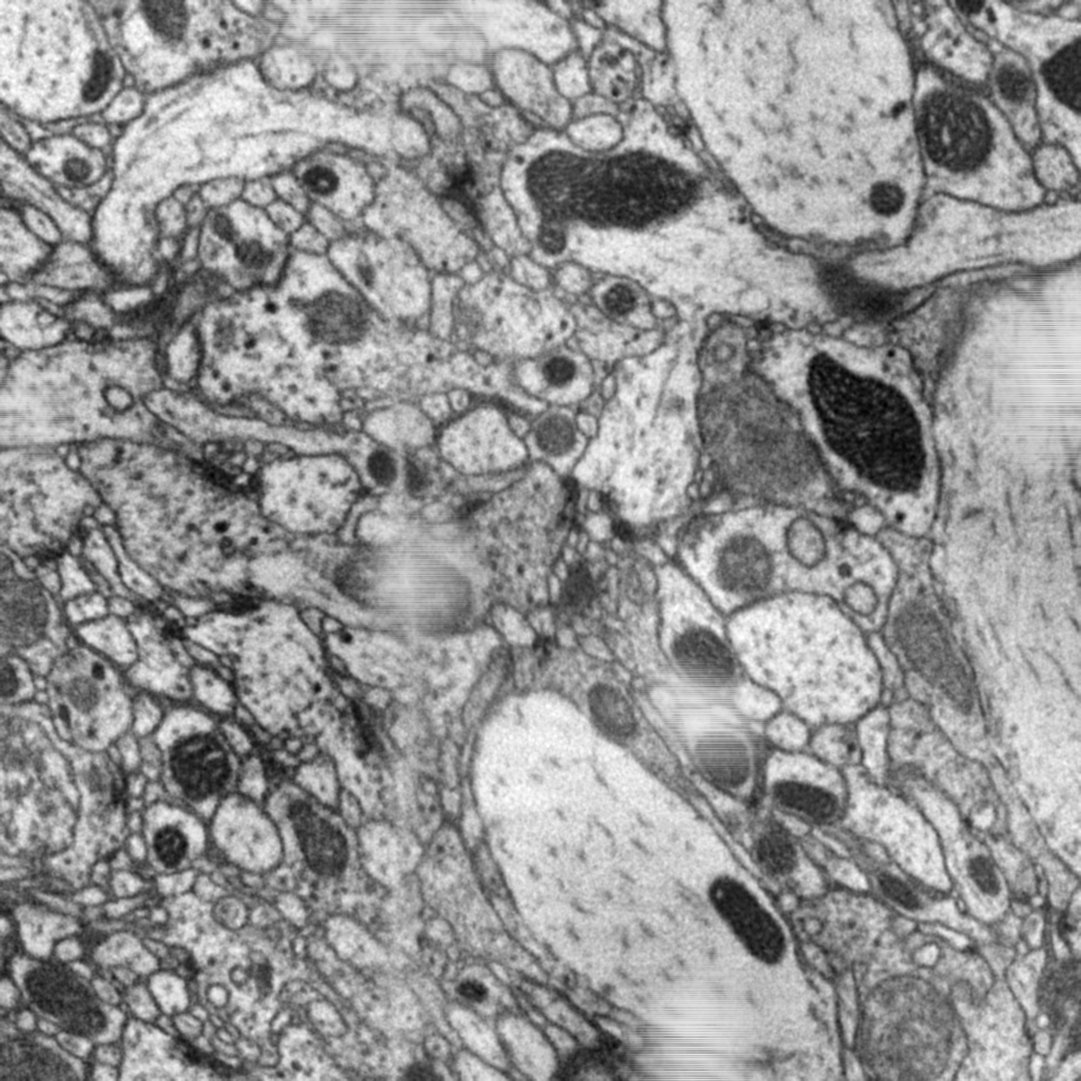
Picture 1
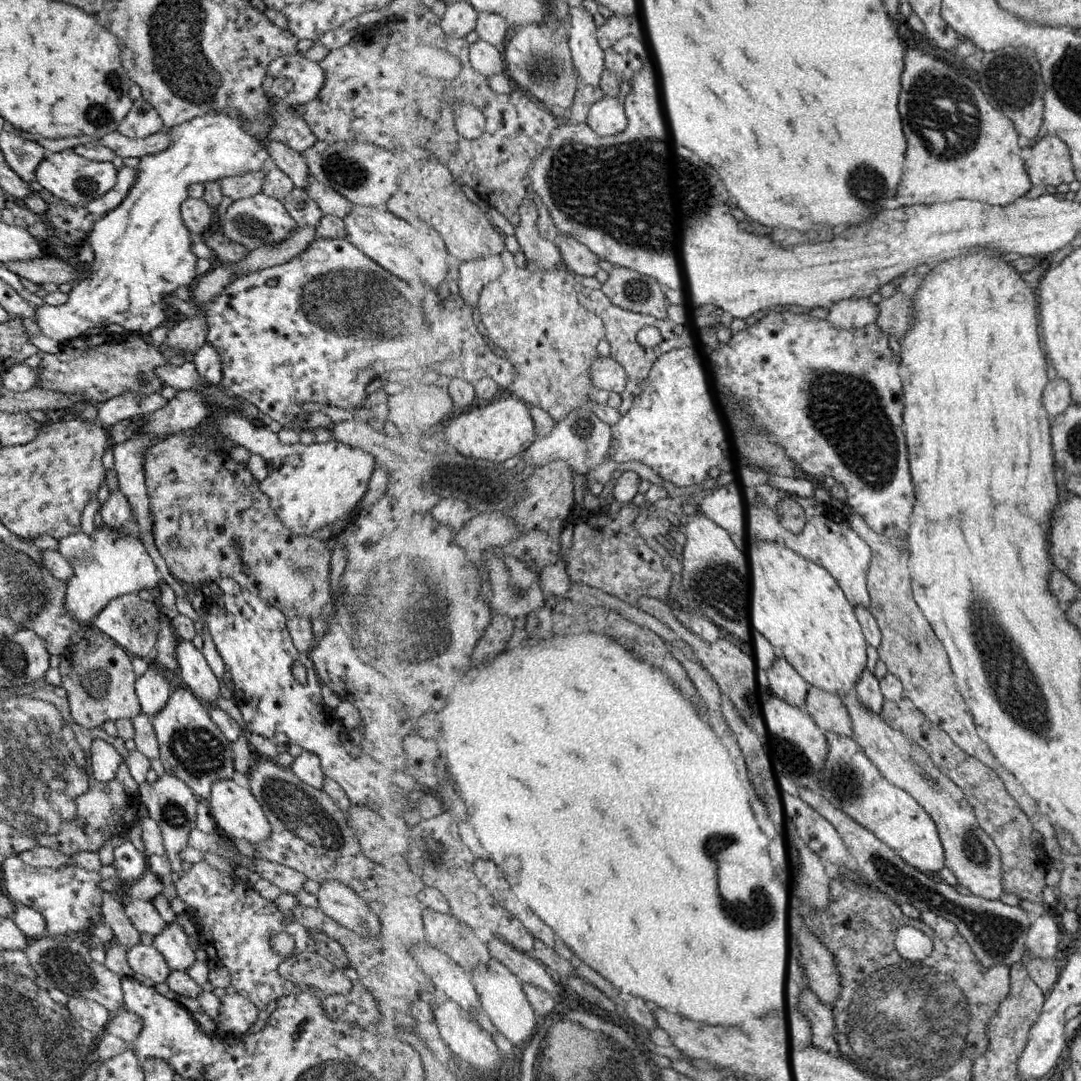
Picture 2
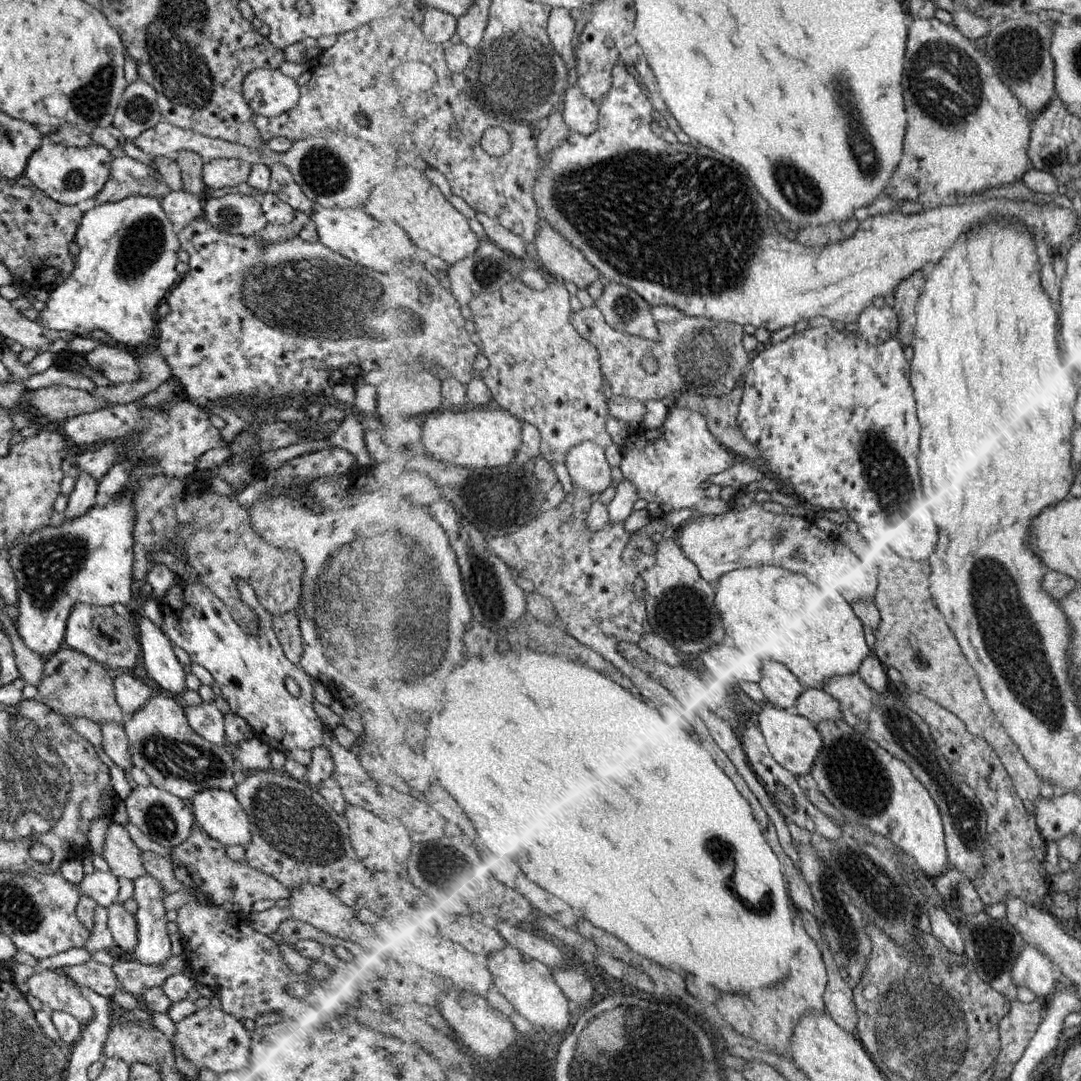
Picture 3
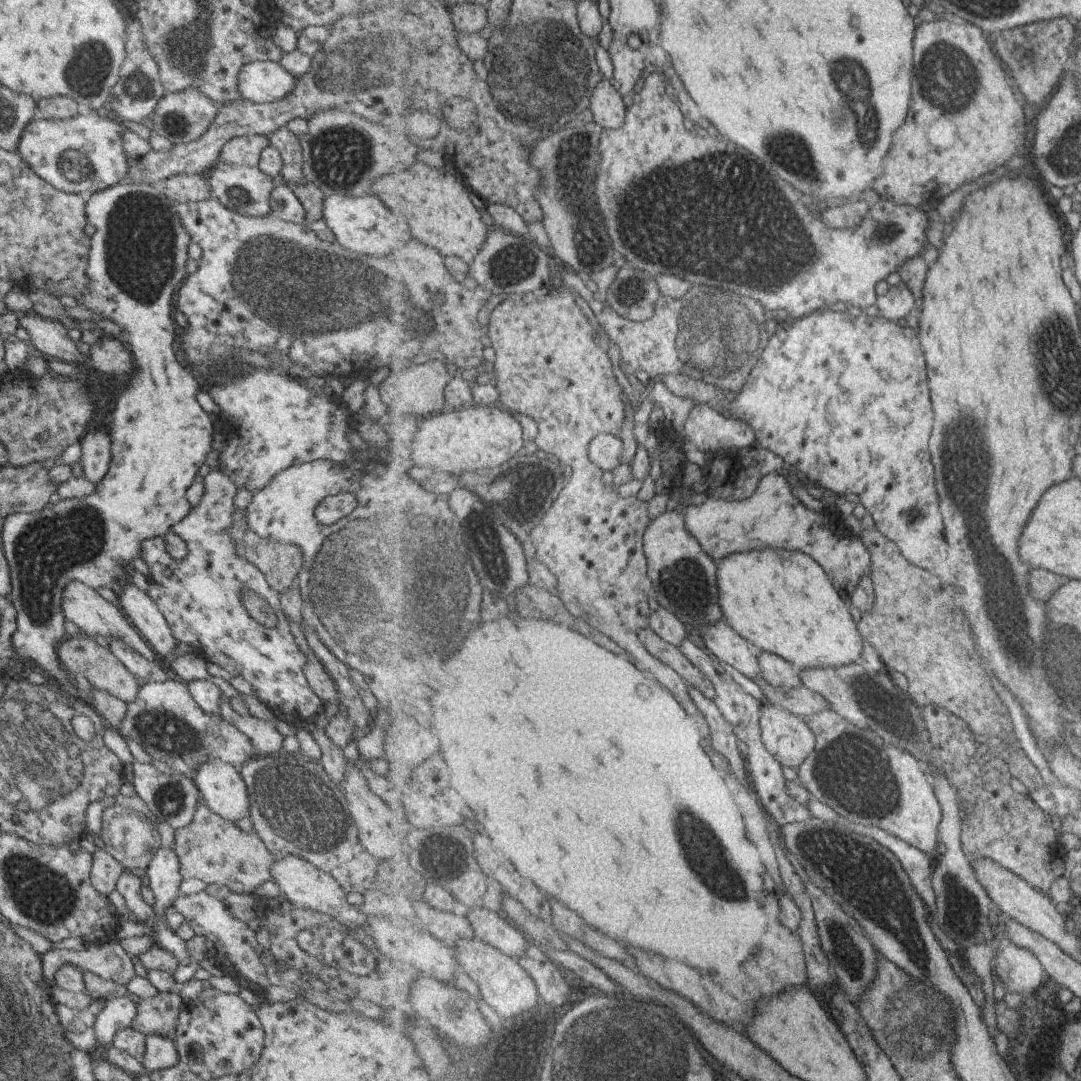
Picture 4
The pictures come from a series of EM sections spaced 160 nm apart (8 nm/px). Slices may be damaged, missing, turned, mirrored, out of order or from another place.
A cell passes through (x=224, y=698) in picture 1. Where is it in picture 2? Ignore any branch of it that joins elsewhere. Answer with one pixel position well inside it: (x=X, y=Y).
(x=194, y=672)

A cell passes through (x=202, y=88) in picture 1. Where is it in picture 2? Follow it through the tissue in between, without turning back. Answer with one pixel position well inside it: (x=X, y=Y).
(x=141, y=249)

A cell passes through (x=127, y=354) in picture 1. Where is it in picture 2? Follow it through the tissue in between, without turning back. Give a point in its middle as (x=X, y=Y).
(x=94, y=367)

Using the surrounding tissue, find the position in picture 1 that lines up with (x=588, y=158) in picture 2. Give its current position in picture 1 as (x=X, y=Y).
(x=577, y=167)

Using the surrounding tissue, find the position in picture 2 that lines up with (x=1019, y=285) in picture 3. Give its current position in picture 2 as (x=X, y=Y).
(x=1013, y=271)

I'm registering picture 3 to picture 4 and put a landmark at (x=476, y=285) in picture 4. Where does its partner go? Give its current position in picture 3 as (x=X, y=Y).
(x=469, y=282)

